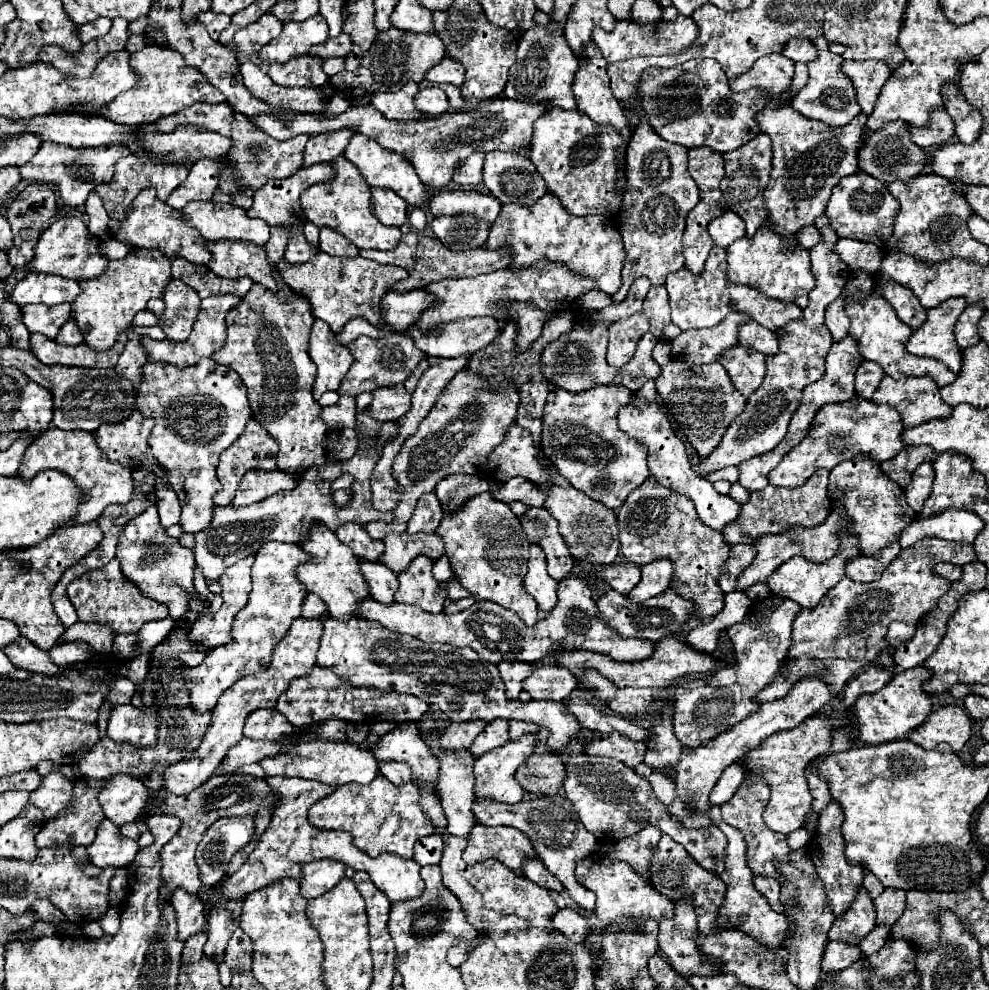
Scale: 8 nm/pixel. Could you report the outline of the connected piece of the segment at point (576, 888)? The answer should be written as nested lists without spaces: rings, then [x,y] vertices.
[[[539,796],[533,800],[523,800],[519,804],[495,804],[493,800],[475,800],[473,802],[473,812],[479,818],[481,824],[487,826],[511,826],[511,828],[519,828],[521,832],[525,832],[525,836],[533,842],[537,856],[541,858],[541,862],[547,866],[547,870],[559,878],[559,882],[563,884],[563,888],[569,892],[569,896],[585,910],[595,910],[595,894],[587,888],[583,888],[577,880],[575,880],[575,864],[587,856],[593,854],[597,850],[597,838],[585,830],[585,826],[579,822],[579,816],[573,810],[573,804],[561,796]]]

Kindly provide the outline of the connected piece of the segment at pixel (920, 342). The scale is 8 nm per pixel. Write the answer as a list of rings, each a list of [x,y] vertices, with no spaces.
[[[949,298],[937,308],[929,310],[923,328],[917,328],[907,342],[907,352],[915,356],[929,356],[945,362],[951,370],[961,370],[961,350],[955,342],[953,326],[965,310],[963,298]]]

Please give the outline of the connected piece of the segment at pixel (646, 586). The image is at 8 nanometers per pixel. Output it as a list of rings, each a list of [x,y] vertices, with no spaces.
[[[657,560],[647,566],[641,566],[641,582],[627,594],[635,604],[641,604],[653,596],[659,596],[671,582],[673,564],[669,560]]]

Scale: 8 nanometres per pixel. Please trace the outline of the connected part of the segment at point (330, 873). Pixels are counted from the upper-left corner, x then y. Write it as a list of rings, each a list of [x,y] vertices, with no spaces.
[[[315,860],[309,864],[303,864],[301,870],[301,894],[303,898],[311,900],[339,884],[343,880],[345,864],[339,860]]]

